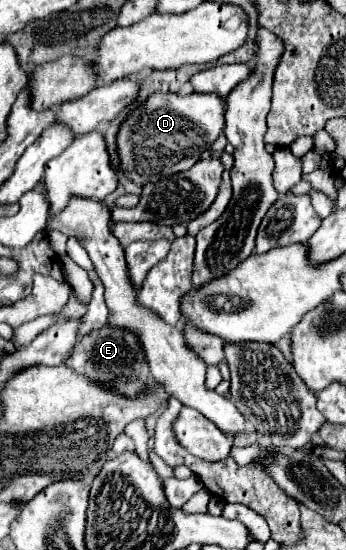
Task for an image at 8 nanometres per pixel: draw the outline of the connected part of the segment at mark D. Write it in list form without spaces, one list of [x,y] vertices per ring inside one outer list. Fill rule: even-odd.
[[[156,92],[148,96],[148,100],[142,106],[130,110],[120,124],[120,130],[116,134],[116,152],[120,158],[120,170],[124,172],[128,180],[132,180],[138,186],[156,184],[162,178],[174,176],[176,172],[182,172],[194,166],[200,160],[202,152],[206,152],[212,146],[212,142],[218,138],[222,128],[224,128],[224,98],[196,94],[196,92],[188,96]]]

